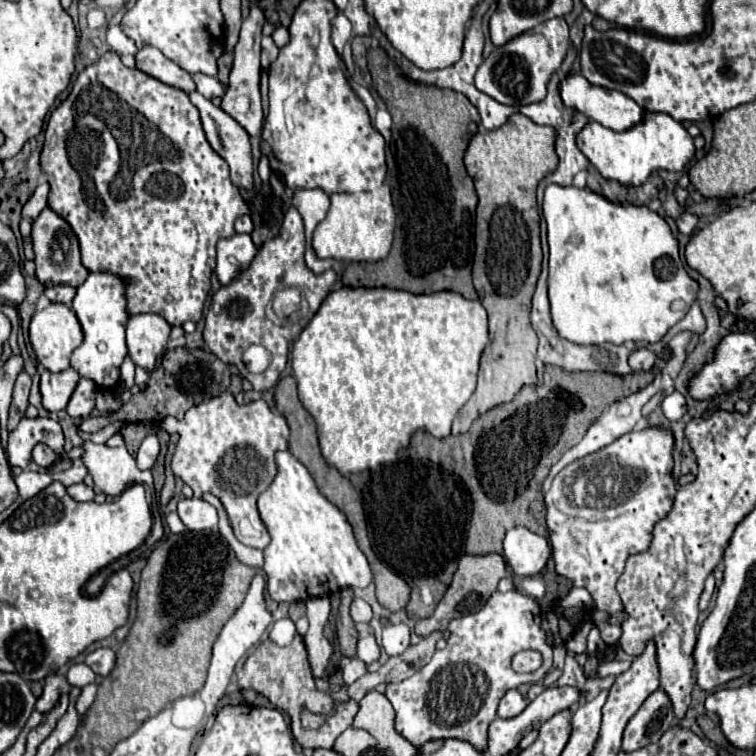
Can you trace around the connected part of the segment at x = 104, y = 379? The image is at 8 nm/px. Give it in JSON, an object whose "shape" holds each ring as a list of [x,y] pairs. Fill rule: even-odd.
{"shape":[[[110,272],[88,274],[86,282],[78,286],[72,304],[72,310],[76,312],[84,330],[84,342],[72,352],[70,366],[82,378],[92,380],[100,392],[114,392],[120,386],[120,366],[128,356],[124,332],[130,314],[126,312],[126,306],[126,282],[124,278]]]}

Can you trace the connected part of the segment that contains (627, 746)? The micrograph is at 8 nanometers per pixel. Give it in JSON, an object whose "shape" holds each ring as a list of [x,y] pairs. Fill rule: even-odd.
{"shape":[[[658,690],[654,692],[654,696],[648,696],[646,704],[642,704],[642,708],[630,718],[624,730],[622,750],[634,752],[652,742],[658,742],[660,736],[672,726],[674,712],[670,712],[670,698],[666,696],[666,692]]]}

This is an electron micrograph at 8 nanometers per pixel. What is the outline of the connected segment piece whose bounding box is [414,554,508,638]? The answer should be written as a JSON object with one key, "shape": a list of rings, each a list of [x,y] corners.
{"shape":[[[486,554],[486,556],[462,556],[460,564],[458,564],[458,570],[454,574],[454,580],[452,584],[448,586],[444,598],[440,600],[440,604],[436,606],[436,612],[426,618],[426,620],[418,620],[416,622],[416,634],[418,636],[428,636],[432,632],[446,632],[450,620],[454,618],[462,618],[470,612],[478,612],[486,600],[496,592],[496,586],[498,582],[508,574],[508,566],[506,566],[506,560],[500,556],[500,554]]]}

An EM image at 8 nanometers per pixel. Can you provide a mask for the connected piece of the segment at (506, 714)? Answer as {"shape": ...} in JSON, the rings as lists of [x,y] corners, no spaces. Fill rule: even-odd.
{"shape":[[[510,690],[506,692],[506,696],[500,700],[500,706],[498,706],[498,716],[500,718],[514,718],[518,716],[524,708],[526,708],[526,700],[524,696],[518,692],[518,690]]]}

